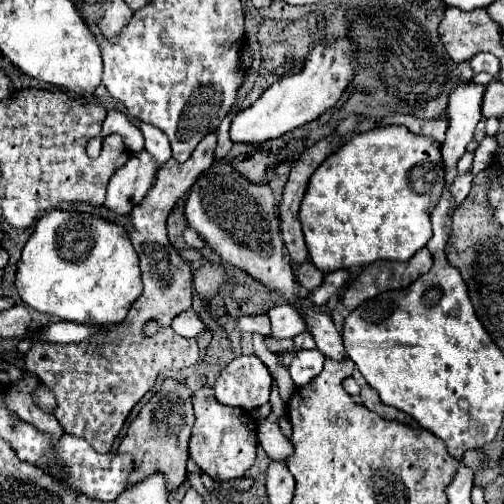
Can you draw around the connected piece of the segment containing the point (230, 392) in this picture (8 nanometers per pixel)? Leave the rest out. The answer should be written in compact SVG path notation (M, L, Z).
M239 356L215 382L215 396L225 406L253 410L269 402L273 376L257 356Z

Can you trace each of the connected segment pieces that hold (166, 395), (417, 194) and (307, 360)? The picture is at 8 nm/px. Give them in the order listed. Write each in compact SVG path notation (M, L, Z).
M167 378L157 392L139 412L139 416L131 422L127 436L121 440L117 452L133 456L133 472L129 474L127 486L145 480L147 476L161 472L167 480L169 492L175 492L187 474L187 460L189 460L189 436L195 424L193 408L191 408L191 392L185 384Z
M383 126L353 136L331 154L311 176L301 202L299 222L311 262L323 270L365 266L375 260L407 262L431 238L431 210L437 206L445 186L441 144L429 136L411 134L405 126Z
M317 348L297 350L289 366L289 374L297 386L303 386L323 370L325 356Z

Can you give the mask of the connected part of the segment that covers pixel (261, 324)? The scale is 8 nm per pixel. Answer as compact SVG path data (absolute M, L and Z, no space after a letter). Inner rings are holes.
M266 313L241 316L237 320L237 326L241 332L259 332L263 336L271 334L271 322Z

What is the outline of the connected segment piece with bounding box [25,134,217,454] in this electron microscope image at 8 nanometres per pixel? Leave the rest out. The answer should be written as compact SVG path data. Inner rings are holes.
M209 134L209 138L199 142L187 162L180 164L170 158L157 172L157 182L151 186L145 200L131 210L129 220L133 230L129 232L129 240L139 254L143 292L137 302L133 302L127 318L115 326L101 326L99 332L75 344L61 346L35 340L27 354L27 370L35 372L55 394L55 414L65 432L87 440L99 454L111 450L129 412L155 386L157 376L163 370L179 370L199 362L197 340L183 338L171 328L171 320L179 312L191 308L193 280L189 262L175 252L165 226L167 216L177 206L179 198L183 198L197 178L211 168L215 146L217 136ZM151 320L159 324L159 332L155 336L147 336L143 330Z

